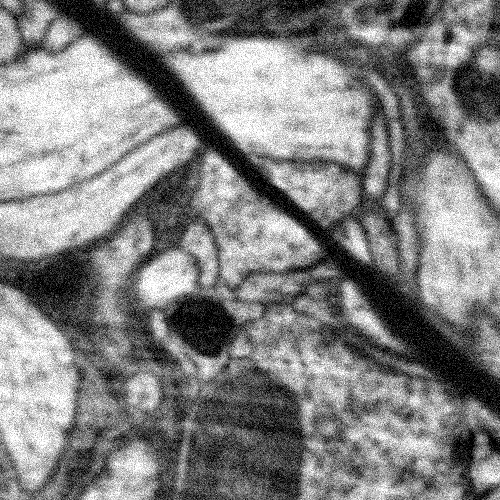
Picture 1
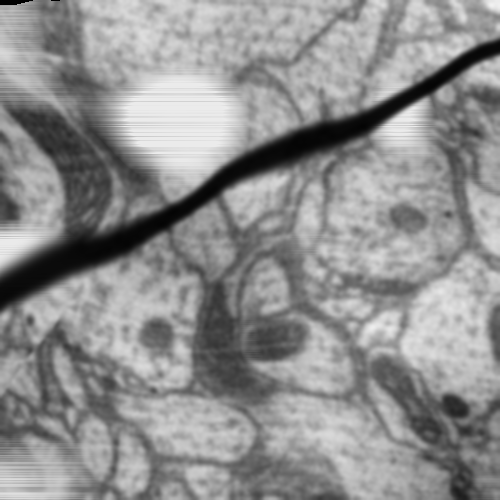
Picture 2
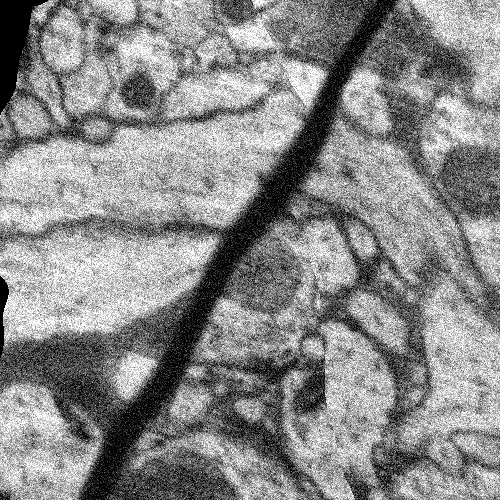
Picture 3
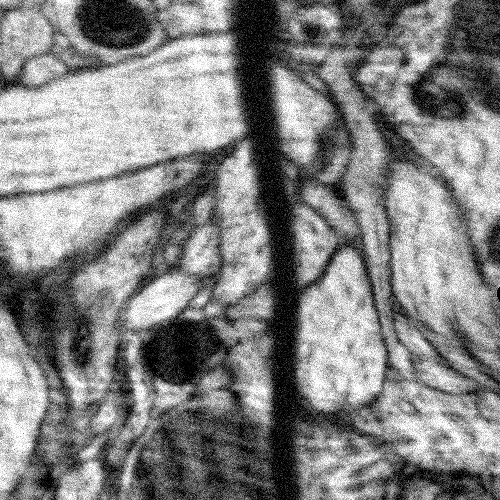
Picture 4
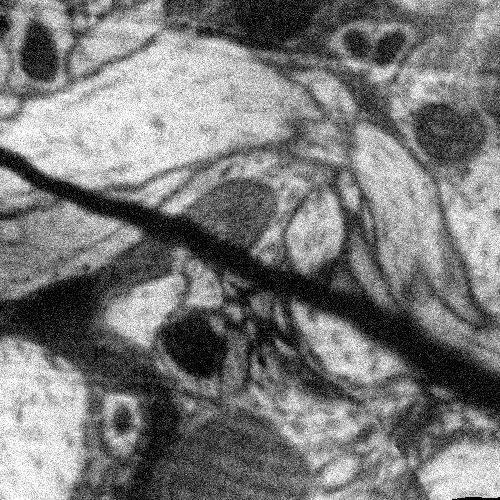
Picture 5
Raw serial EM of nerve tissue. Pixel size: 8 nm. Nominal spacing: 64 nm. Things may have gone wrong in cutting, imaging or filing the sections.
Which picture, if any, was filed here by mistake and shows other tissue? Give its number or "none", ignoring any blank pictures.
2

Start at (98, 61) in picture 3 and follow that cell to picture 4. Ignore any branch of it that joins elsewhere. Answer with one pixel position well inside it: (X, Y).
(23, 34)

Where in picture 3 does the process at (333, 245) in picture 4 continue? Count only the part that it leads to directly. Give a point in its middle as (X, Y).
(325, 261)

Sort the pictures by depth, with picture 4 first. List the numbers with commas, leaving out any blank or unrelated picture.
4, 1, 5, 3

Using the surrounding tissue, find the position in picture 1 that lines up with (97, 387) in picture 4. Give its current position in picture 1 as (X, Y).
(127, 353)

